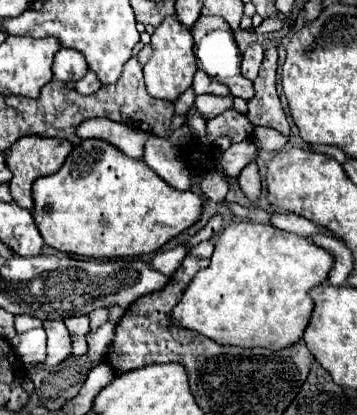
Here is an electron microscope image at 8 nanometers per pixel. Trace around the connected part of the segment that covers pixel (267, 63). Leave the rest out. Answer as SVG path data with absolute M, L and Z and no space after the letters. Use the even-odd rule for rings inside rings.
M269 48L265 52L265 60L261 64L259 76L253 80L255 98L251 98L247 102L249 104L247 118L255 126L275 128L281 134L289 136L287 116L283 112L283 106L281 106L277 90L275 90L275 70L277 70L277 48Z

